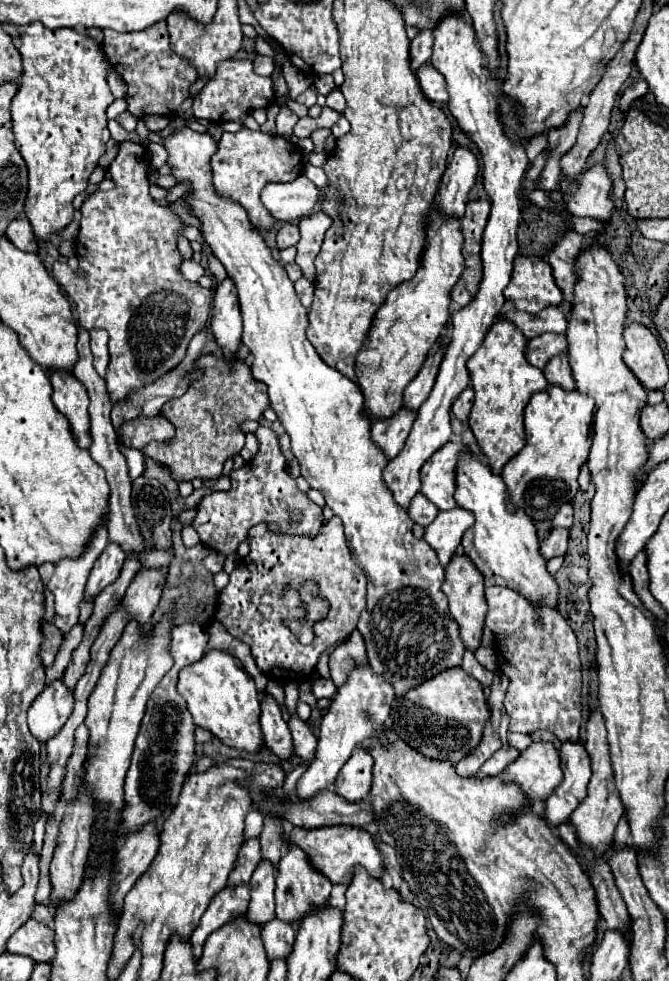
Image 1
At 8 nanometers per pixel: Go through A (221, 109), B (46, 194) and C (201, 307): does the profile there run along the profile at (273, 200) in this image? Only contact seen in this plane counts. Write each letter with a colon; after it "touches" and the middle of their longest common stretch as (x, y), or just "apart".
A: apart
B: apart
C: apart

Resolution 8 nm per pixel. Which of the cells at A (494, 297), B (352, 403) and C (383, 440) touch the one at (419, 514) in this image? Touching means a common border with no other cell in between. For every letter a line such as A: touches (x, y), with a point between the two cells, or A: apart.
A: touches (412, 499)
B: touches (409, 517)
C: apart

